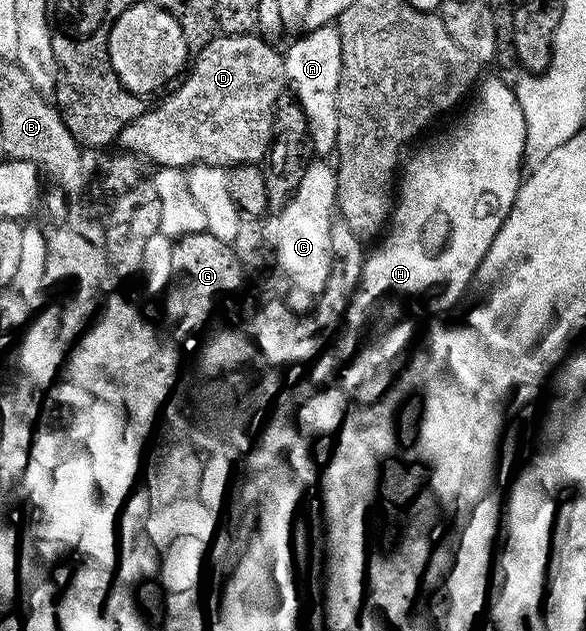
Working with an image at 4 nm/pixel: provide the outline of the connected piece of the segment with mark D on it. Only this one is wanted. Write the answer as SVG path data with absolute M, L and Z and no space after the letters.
M252 33L213 36L211 43L195 54L190 65L192 74L183 78L181 86L169 92L161 105L148 107L121 130L119 148L152 160L153 166L178 170L197 163L231 167L263 162L274 140L272 114L276 112L276 100L286 89L284 53L275 48L275 44Z

